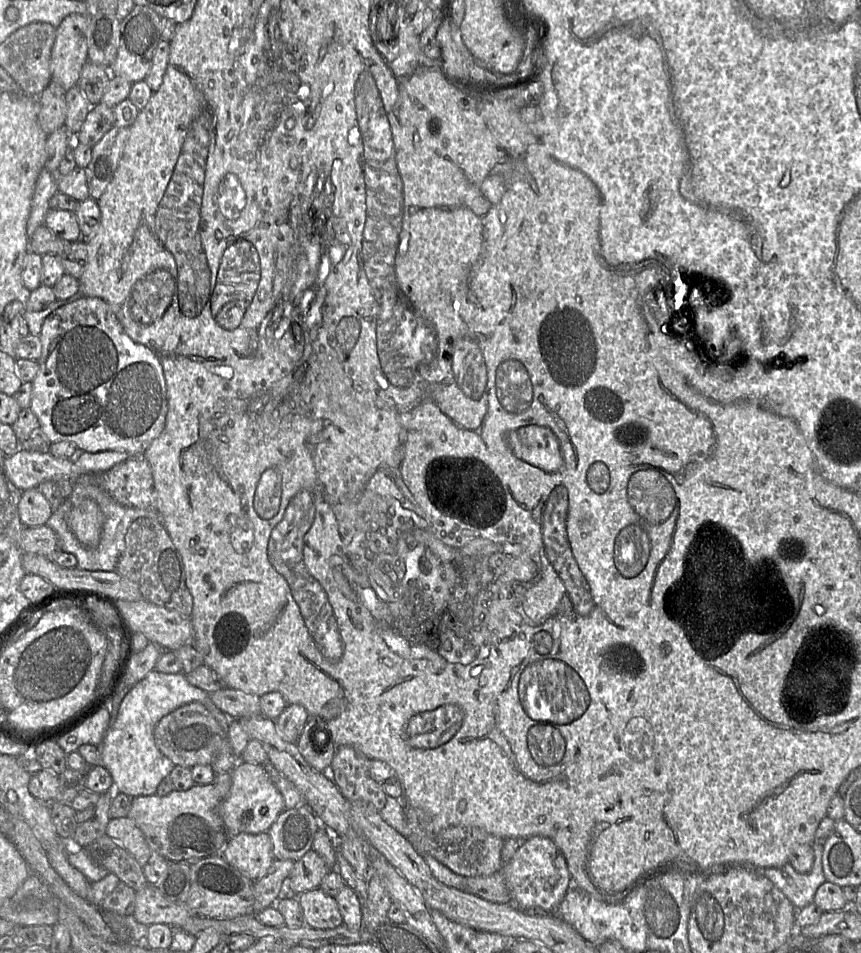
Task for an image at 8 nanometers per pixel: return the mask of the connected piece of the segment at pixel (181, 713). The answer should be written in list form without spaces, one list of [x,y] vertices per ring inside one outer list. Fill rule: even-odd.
[[[199,702],[185,704],[160,719],[153,731],[160,752],[175,765],[193,768],[210,765],[223,748],[224,730],[207,708]]]

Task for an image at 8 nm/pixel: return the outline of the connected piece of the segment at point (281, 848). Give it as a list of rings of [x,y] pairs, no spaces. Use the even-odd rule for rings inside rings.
[[[307,804],[284,810],[267,831],[272,842],[275,860],[299,860],[312,850],[315,835],[322,827],[316,814]]]

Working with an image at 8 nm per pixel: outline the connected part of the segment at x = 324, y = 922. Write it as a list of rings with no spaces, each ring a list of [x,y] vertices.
[[[316,888],[297,898],[305,924],[316,929],[332,929],[343,925],[343,918],[334,897]]]

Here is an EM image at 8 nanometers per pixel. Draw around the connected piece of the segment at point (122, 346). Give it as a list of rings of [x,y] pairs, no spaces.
[[[82,297],[70,304],[62,306],[47,316],[43,322],[41,333],[38,336],[41,344],[41,356],[37,360],[39,371],[32,380],[32,395],[30,409],[39,421],[39,428],[51,441],[69,441],[74,443],[78,450],[87,452],[118,451],[131,456],[143,456],[145,450],[162,433],[168,412],[168,394],[162,365],[158,357],[146,346],[133,341],[124,331],[117,317],[109,305],[97,297]]]

